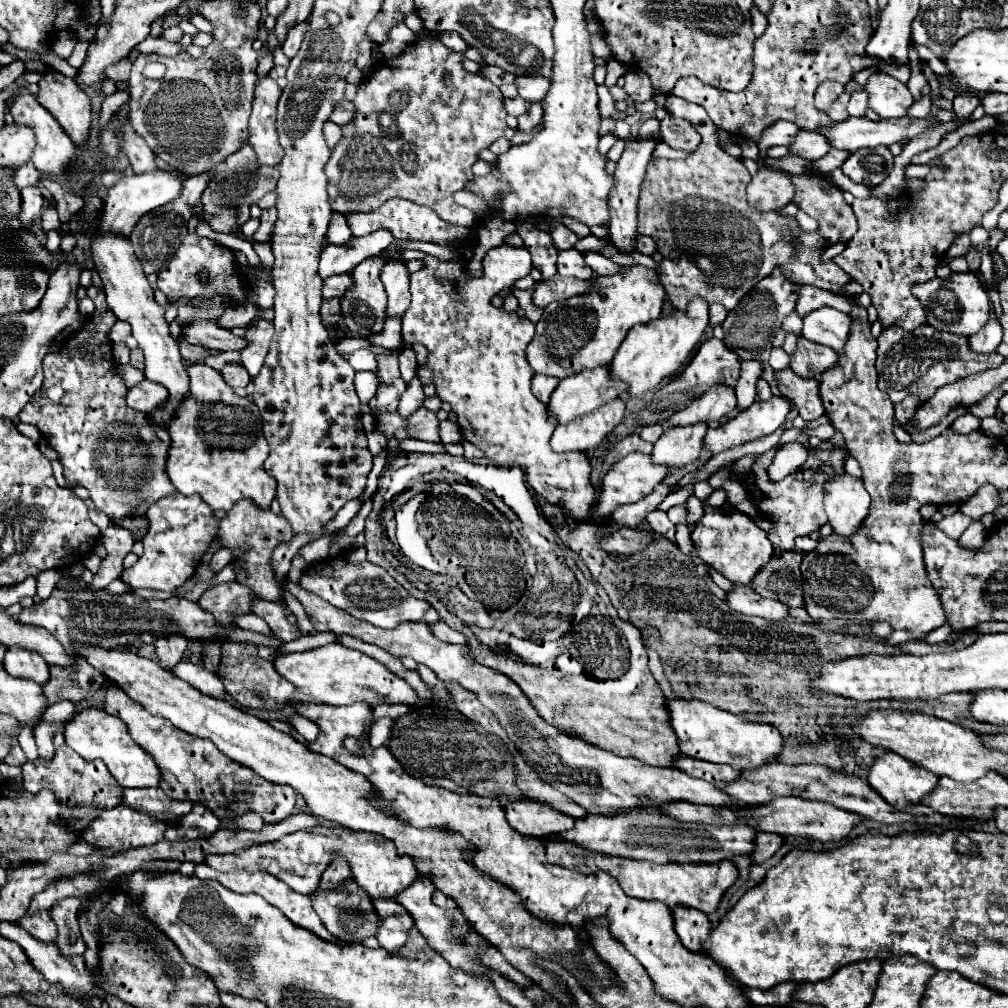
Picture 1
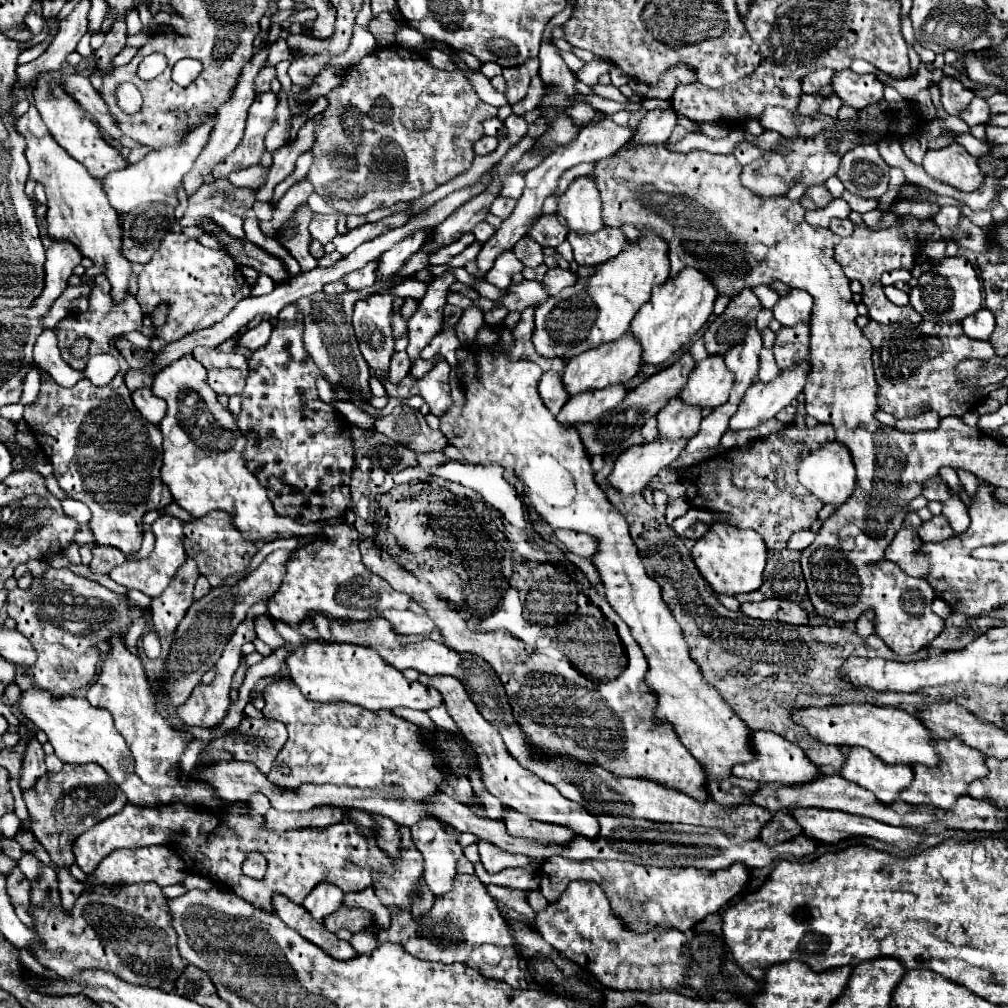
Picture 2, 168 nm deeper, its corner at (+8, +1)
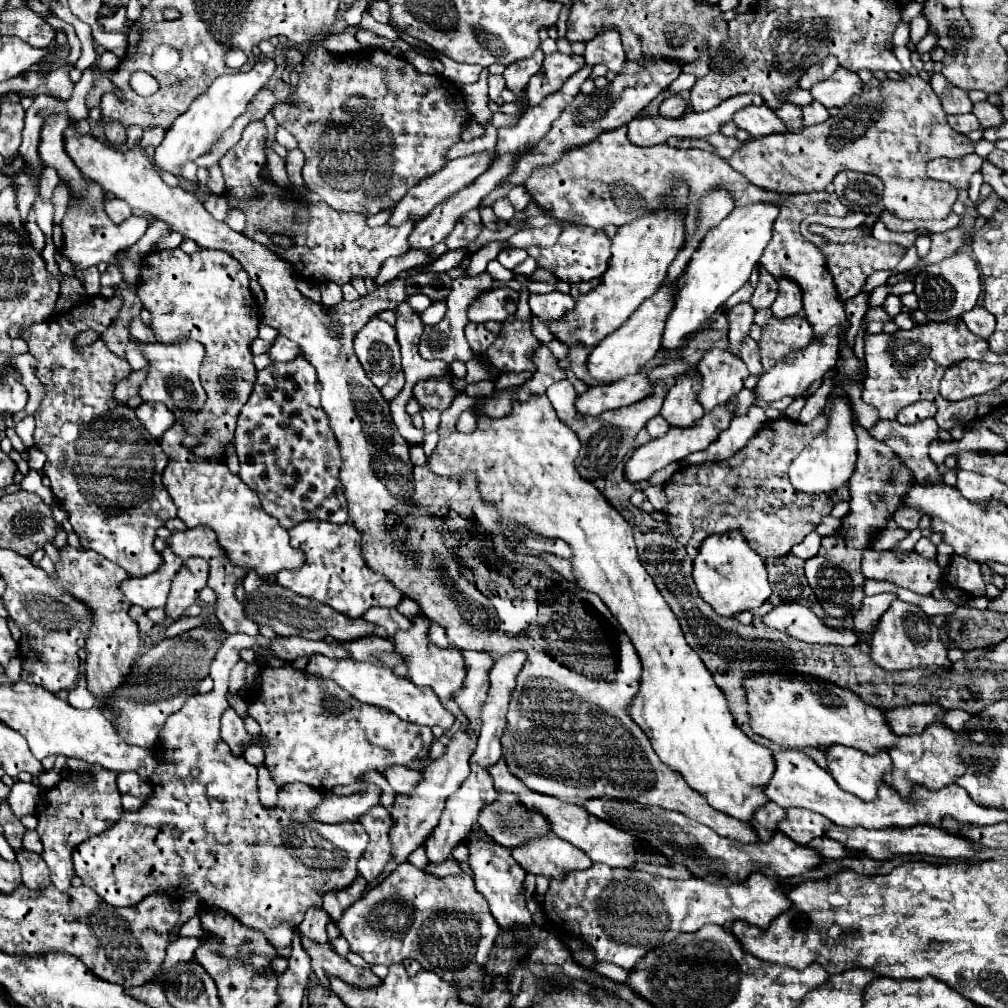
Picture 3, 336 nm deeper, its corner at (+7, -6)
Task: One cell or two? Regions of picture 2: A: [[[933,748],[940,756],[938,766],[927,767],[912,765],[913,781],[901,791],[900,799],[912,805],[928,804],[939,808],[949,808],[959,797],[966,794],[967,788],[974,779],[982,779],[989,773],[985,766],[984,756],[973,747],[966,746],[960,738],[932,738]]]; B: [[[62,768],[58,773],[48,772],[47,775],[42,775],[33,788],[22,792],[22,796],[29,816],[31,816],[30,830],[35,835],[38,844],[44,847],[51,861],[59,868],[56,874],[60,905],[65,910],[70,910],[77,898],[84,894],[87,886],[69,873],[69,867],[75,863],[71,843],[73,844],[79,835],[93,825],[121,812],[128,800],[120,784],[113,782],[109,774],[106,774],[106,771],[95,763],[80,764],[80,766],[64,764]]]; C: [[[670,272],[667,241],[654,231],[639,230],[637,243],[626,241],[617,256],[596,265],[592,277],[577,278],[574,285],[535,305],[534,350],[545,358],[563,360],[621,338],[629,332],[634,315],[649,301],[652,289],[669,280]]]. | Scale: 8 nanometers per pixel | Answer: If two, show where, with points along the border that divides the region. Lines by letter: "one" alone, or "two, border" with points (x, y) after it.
A: one
B: one
C: one

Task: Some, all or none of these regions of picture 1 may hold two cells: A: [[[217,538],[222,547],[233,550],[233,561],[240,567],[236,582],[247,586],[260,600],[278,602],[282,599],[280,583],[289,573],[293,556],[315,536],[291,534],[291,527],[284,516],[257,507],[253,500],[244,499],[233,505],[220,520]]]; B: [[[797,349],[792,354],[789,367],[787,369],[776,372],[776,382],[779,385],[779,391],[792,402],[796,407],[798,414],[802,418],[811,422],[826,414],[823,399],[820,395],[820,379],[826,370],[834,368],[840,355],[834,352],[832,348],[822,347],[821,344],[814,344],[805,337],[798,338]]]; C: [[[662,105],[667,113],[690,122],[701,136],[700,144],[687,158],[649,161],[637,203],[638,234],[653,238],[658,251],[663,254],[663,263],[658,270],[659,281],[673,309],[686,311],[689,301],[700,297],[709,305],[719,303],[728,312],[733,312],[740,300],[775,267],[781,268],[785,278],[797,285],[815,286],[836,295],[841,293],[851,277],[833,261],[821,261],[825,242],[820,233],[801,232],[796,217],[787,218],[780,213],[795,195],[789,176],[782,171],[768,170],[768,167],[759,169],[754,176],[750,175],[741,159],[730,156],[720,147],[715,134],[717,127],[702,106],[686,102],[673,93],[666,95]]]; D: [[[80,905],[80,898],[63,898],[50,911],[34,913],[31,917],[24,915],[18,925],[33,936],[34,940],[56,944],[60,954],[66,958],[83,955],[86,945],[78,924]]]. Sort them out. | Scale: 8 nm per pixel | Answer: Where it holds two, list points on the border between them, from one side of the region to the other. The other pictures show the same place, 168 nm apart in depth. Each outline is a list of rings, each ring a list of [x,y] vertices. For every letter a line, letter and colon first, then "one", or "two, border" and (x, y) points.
A: two, border (293, 534), (289, 541), (281, 543), (273, 551), (271, 557), (271, 566), (280, 582)
B: two, border (789, 366), (798, 376), (804, 378), (813, 377), (819, 381)
C: two, border (752, 176), (745, 189), (747, 203), (761, 211), (773, 210), (779, 212)
D: two, border (50, 911), (57, 929), (56, 945)

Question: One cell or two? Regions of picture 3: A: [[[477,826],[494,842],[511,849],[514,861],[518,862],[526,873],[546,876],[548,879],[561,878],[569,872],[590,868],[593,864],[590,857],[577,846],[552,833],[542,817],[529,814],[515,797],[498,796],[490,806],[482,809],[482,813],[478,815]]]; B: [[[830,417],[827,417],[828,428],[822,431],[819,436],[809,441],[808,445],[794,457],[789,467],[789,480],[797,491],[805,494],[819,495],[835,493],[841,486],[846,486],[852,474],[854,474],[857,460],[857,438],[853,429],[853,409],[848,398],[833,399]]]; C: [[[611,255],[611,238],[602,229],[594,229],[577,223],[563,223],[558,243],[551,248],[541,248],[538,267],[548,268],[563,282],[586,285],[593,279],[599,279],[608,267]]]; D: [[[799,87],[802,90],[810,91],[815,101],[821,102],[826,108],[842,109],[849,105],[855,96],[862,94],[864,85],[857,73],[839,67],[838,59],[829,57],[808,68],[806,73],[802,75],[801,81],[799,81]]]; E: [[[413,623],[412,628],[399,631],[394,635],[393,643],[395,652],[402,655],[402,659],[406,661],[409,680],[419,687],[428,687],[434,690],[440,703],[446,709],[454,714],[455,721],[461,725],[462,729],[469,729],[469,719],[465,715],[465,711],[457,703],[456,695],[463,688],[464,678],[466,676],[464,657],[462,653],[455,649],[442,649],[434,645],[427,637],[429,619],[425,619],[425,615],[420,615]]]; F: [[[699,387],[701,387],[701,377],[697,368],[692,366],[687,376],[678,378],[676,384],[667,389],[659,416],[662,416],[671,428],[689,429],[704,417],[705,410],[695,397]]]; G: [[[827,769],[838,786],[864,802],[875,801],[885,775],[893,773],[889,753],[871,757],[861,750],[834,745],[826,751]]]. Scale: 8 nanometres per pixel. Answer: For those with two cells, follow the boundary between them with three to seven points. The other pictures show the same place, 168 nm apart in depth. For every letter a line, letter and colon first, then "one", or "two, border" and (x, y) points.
A: two, border (550, 831), (530, 841), (511, 849)
B: one
C: one
D: two, border (839, 67), (823, 80), (808, 90)
E: one
F: one
G: one

